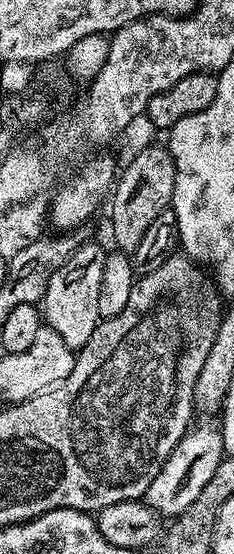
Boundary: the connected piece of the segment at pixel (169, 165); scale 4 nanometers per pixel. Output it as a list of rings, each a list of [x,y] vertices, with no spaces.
[[[163,144],[148,145],[140,149],[128,161],[128,166],[119,170],[116,184],[110,194],[110,206],[112,205],[112,237],[116,240],[115,248],[120,251],[134,251],[150,223],[162,212],[165,212],[172,203],[172,191],[174,183],[174,165],[172,156]]]

